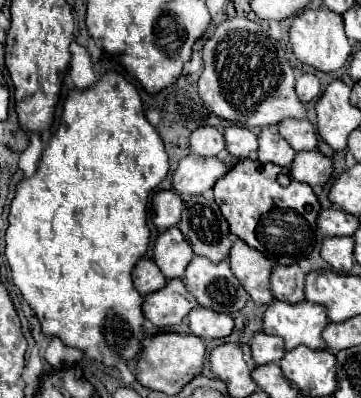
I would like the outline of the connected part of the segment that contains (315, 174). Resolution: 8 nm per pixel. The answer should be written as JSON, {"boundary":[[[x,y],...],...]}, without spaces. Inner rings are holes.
{"boundary":[[[318,150],[298,152],[292,166],[290,166],[290,174],[298,182],[306,182],[310,186],[326,184],[330,180],[330,176],[332,176],[332,170],[334,168],[332,168],[330,158],[326,158]]]}

